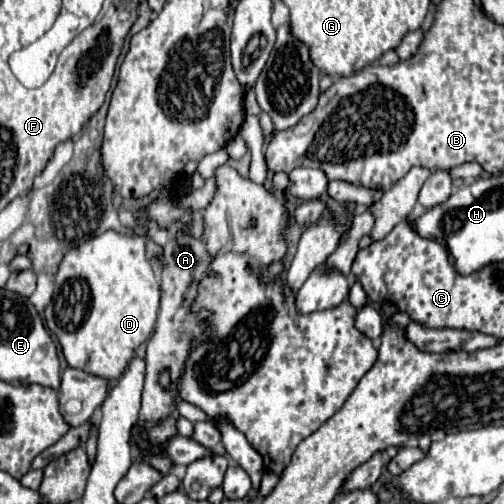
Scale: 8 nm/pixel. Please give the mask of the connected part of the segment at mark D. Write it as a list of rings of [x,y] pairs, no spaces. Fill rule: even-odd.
[[[107,230],[65,254],[55,276],[53,300],[45,308],[45,322],[57,336],[63,356],[71,368],[79,368],[107,380],[117,380],[125,372],[129,360],[135,356],[135,350],[153,334],[159,298],[161,282],[153,272],[153,264],[145,258],[145,240]]]

